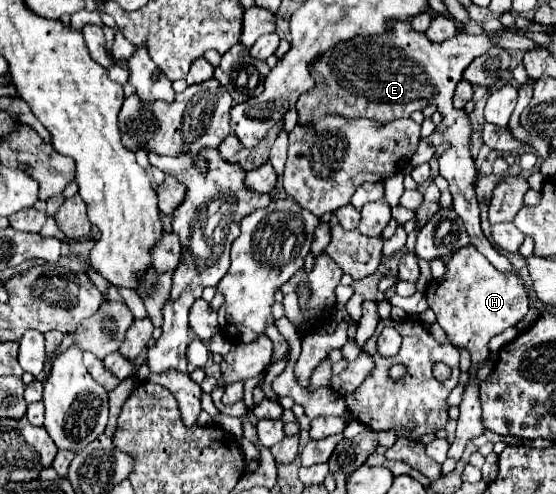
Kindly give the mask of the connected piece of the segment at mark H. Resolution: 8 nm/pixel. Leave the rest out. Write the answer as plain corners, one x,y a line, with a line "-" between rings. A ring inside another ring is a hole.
467,245
453,253
447,263
445,275
437,281
431,281
425,297
429,307
437,315
437,323
447,333
449,343
469,349
475,365
487,359
489,339
505,331
507,327
517,325
529,309
523,279
515,273
497,271
473,245

